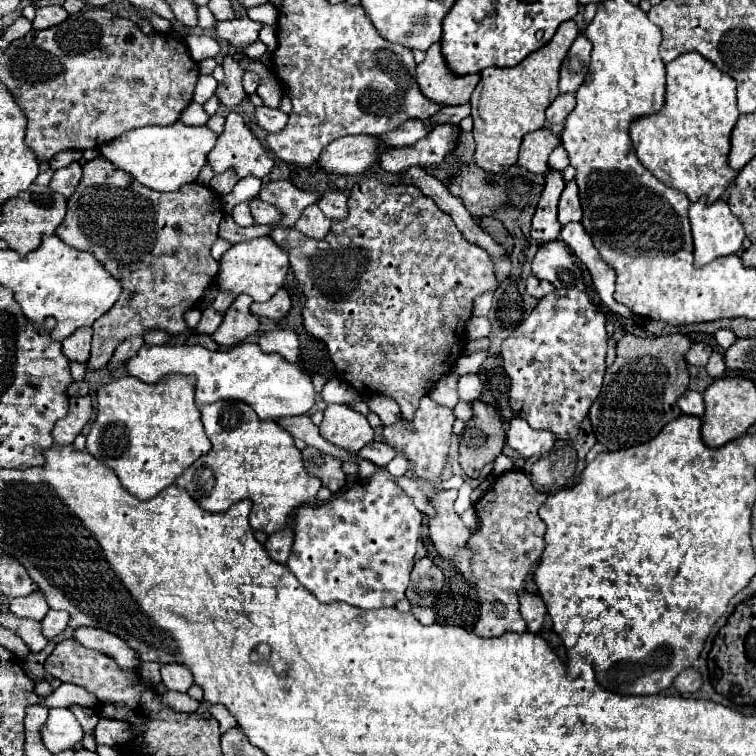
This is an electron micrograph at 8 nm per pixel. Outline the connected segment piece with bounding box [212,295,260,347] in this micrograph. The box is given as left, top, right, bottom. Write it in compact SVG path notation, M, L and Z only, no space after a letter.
M240 295L230 305L230 309L224 315L222 325L212 335L212 339L218 345L232 347L232 345L244 341L248 335L254 335L260 329L260 321L250 311L250 303L252 303L252 299L248 295Z

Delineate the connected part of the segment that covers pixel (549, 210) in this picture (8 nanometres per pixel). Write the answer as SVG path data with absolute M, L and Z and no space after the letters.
M548 171L546 173L546 185L542 191L542 197L538 201L536 213L532 217L532 237L538 243L548 243L548 241L556 241L560 235L562 225L556 219L556 207L558 207L558 199L562 195L562 187L566 185L562 171Z

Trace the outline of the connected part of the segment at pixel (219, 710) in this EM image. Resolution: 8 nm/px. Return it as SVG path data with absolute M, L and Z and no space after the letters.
M208 705L208 713L210 713L214 719L218 719L222 733L224 733L226 729L230 729L230 727L236 727L236 719L230 715L230 711L228 711L226 707L222 707L222 705Z

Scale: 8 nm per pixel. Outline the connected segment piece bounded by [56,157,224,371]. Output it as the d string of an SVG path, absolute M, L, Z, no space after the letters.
M96 157L84 165L82 181L68 199L68 211L56 235L70 247L88 251L100 259L102 267L114 275L114 279L120 279L122 285L122 293L112 309L92 325L94 337L92 353L86 363L88 369L102 369L124 339L144 337L152 329L164 329L170 337L178 337L188 331L184 313L198 303L218 273L218 261L210 255L210 247L218 239L218 225L222 217L220 195L198 183L190 183L174 193L160 193L134 183L130 175L118 171L108 159Z

